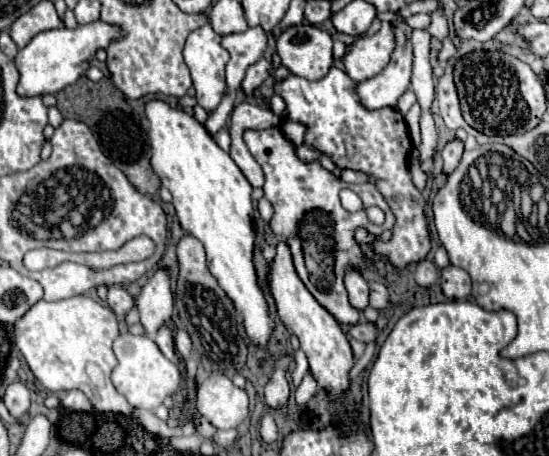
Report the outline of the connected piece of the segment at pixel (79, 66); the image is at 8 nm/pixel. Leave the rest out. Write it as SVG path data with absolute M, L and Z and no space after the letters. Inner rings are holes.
M96 21L90 25L80 25L76 29L50 29L38 33L24 49L16 55L16 67L20 71L20 83L18 83L18 95L22 97L40 97L40 95L56 95L66 85L72 85L94 59L94 53L98 47L108 47L110 39L122 37L122 31L114 25Z

